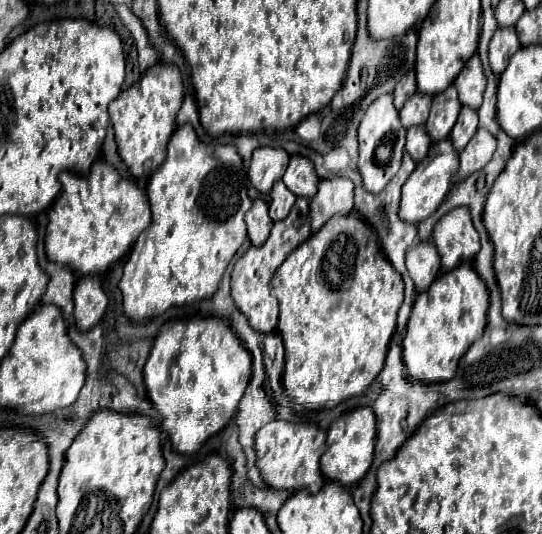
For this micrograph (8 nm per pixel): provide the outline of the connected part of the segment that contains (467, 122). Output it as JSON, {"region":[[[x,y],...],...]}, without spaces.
{"region":[[[463,107],[459,113],[459,119],[449,135],[455,151],[463,151],[463,147],[469,143],[469,139],[473,137],[475,131],[477,131],[477,111]]]}

